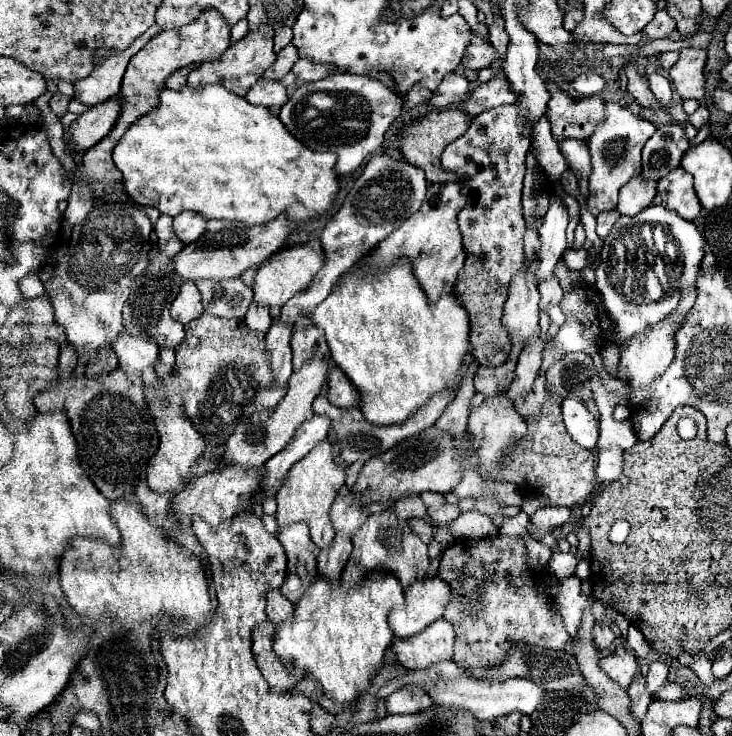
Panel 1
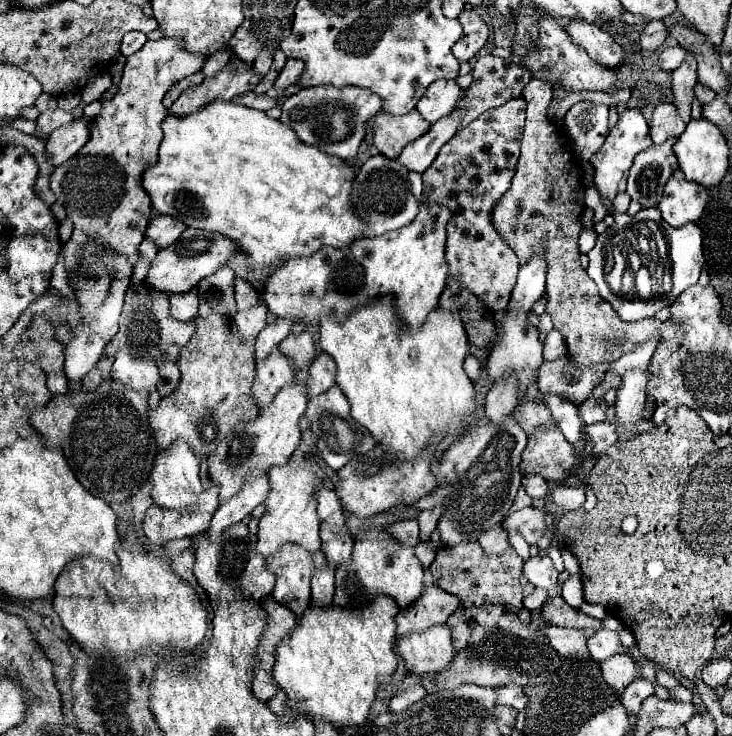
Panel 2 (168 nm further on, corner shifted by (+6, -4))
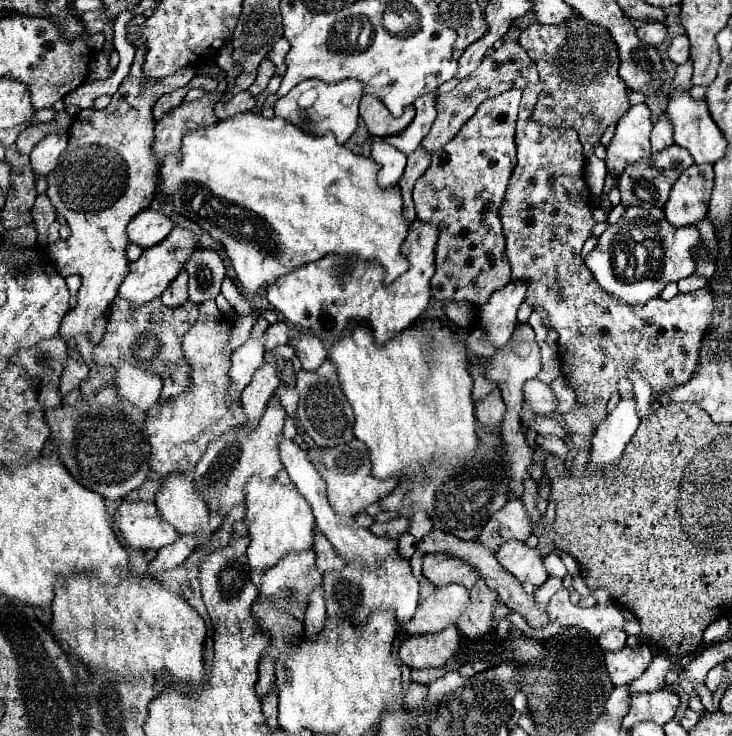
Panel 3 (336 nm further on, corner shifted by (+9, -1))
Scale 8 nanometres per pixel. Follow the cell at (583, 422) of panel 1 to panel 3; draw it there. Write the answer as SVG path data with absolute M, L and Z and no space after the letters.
M528 379L522 387L522 393L524 393L524 401L526 405L534 411L534 413L540 413L540 415L550 415L556 411L558 407L558 401L552 393L552 389L538 381L538 379Z

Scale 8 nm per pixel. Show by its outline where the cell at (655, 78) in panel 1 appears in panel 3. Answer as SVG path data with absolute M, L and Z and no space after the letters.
M662 115L652 129L652 153L660 153L662 149L674 145L672 141L672 125L668 123L668 117Z

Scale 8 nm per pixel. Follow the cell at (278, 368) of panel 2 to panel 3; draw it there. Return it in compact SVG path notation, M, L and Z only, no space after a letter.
M266 359L266 363L254 373L252 381L246 385L246 389L242 391L240 403L242 409L248 417L246 427L252 429L256 427L256 423L260 421L260 415L264 413L270 395L274 393L274 389L280 385L280 377L276 371L276 361L274 359Z

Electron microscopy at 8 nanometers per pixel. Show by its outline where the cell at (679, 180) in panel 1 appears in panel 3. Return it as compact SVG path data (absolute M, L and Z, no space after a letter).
M710 163L688 167L674 183L664 213L672 227L690 227L706 217L714 169Z

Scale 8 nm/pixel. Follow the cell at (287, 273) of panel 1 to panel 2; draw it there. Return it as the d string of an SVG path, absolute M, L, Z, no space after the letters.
M421 204L417 218L401 228L399 232L387 232L379 238L361 238L355 240L351 246L345 248L331 248L323 246L313 256L301 256L285 260L275 268L275 272L265 282L265 290L261 292L263 302L267 304L269 312L275 316L301 316L303 322L317 322L323 314L335 314L341 318L351 308L357 308L365 302L365 296L383 296L393 294L395 302L401 310L401 320L407 324L409 330L419 330L431 310L437 308L439 296L445 290L449 264L445 260L445 238L447 238L447 224L453 212L441 204Z

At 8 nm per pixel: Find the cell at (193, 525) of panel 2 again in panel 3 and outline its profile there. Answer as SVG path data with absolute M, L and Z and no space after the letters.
M122 501L114 519L128 547L140 551L158 551L178 539L176 529L170 523L164 523L156 513L156 505L148 501Z

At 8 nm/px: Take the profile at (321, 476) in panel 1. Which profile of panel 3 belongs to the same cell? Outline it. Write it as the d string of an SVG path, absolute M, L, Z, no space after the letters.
M248 479L244 485L246 513L244 523L248 525L248 563L252 571L266 571L274 567L290 551L312 549L314 515L308 501L296 491L294 485L282 485L274 479Z

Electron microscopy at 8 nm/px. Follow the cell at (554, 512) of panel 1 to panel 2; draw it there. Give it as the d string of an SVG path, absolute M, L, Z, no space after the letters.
M527 506L523 510L513 512L505 522L503 528L505 530L517 530L523 534L523 538L529 544L537 544L537 540L543 536L545 532L545 518L547 518L547 510L545 508L533 508Z

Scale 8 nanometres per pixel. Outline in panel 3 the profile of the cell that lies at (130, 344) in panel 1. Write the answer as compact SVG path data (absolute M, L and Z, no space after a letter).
M120 363L116 367L116 389L120 399L130 401L140 411L148 411L160 399L162 379L130 363Z

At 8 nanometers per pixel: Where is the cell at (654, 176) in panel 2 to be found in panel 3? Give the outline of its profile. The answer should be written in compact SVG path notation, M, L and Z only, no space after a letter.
M672 145L658 155L652 155L648 159L640 159L640 161L628 165L624 169L620 181L618 181L618 189L620 189L620 195L622 195L622 205L624 207L644 207L644 209L660 207L662 209L668 201L668 195L670 195L670 189L672 189L674 181L692 163L694 163L694 159L684 147Z

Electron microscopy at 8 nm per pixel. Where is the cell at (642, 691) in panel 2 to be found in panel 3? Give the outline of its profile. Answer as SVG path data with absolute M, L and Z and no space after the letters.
M614 687L614 691L610 693L610 697L604 705L604 713L612 719L624 717L628 713L628 699L630 699L628 687Z

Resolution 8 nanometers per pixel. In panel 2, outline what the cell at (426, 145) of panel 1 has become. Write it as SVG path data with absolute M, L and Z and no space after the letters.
M411 110L405 116L391 116L381 112L375 116L375 126L373 126L375 146L383 156L397 160L401 150L411 140L421 138L429 128L431 124L423 120L417 110Z

